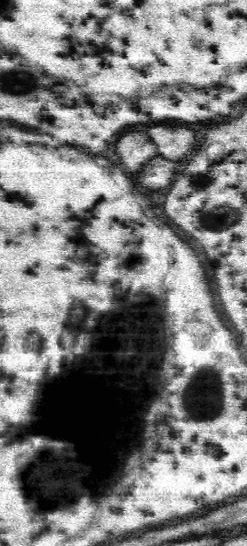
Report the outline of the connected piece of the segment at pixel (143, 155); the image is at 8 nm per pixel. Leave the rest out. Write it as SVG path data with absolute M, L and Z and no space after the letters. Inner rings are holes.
M130 132L118 140L116 152L128 172L138 172L158 154L158 149L144 132Z

